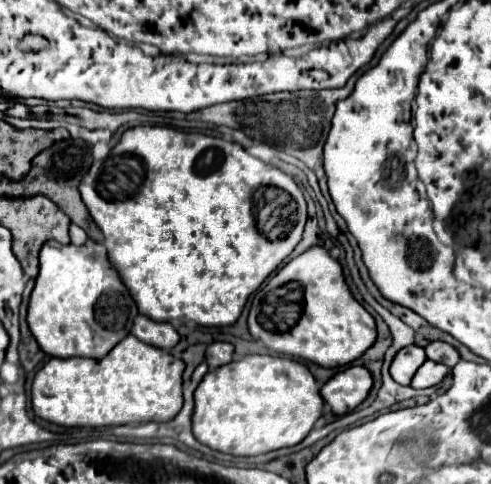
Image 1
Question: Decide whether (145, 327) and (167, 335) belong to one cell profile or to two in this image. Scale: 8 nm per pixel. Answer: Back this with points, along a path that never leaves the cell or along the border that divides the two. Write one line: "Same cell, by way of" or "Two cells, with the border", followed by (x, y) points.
Same cell, by way of (168, 331)

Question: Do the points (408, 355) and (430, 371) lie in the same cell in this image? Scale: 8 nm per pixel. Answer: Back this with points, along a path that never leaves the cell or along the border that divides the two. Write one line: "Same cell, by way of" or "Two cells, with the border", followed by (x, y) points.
Two cells, with the border (410, 386), (413, 376), (417, 373), (417, 370), (419, 370), (419, 368), (421, 368), (421, 366), (428, 359)

